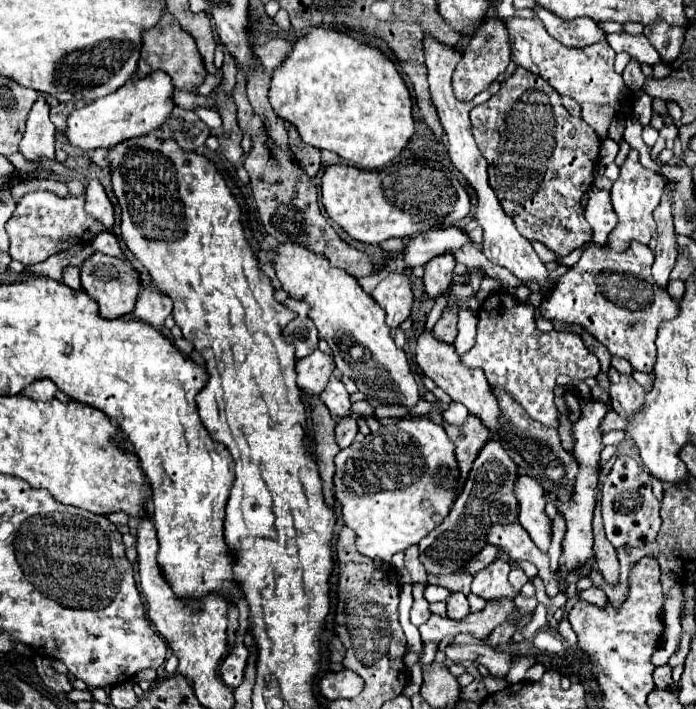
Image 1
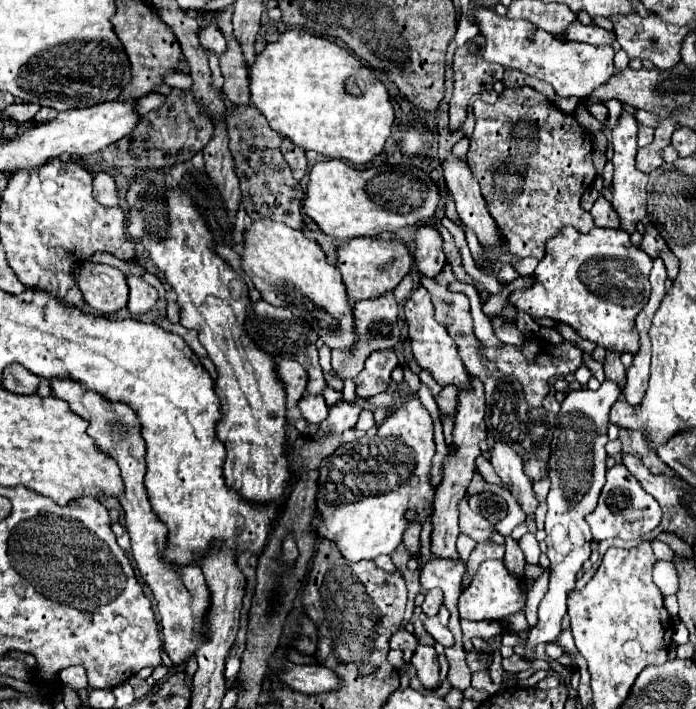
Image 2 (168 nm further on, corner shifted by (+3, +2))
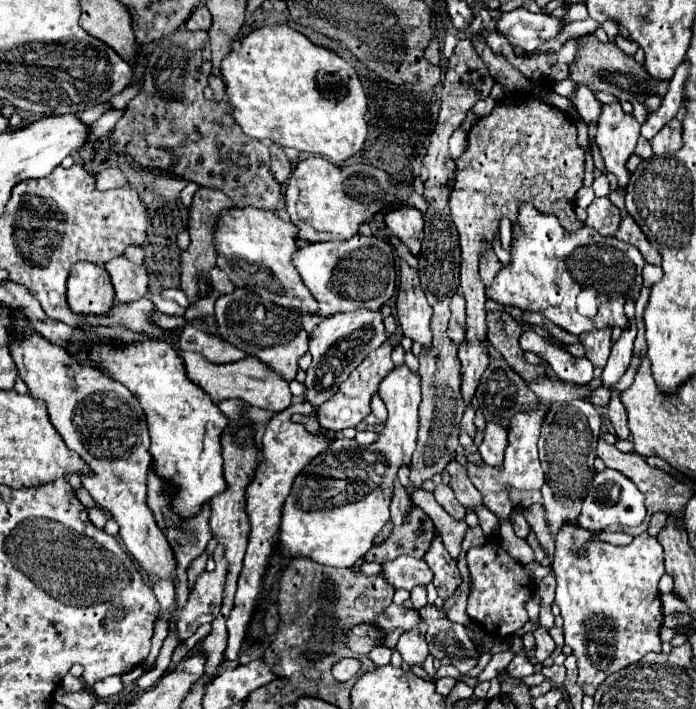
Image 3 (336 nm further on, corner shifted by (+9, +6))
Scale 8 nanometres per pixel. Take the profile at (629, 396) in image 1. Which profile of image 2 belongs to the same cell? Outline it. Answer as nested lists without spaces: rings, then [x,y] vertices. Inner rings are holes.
[[[606,352],[606,362],[604,362],[604,372],[606,372],[606,380],[614,380],[618,382],[620,392],[624,392],[626,388],[626,368],[620,362],[620,354],[618,352]]]

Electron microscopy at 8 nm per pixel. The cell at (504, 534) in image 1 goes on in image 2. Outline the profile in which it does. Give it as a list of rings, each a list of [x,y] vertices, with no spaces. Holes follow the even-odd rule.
[[[462,500],[460,502],[460,532],[470,536],[478,544],[488,544],[488,542],[492,542],[492,536],[494,536],[496,528],[486,518],[472,512],[468,502]]]

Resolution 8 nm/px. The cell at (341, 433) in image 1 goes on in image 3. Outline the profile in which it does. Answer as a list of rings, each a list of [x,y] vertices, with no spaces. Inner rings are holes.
[[[386,340],[380,348],[376,348],[374,352],[370,352],[364,358],[364,362],[360,366],[356,366],[356,370],[350,372],[348,380],[344,384],[340,384],[338,392],[326,404],[320,406],[320,410],[318,410],[318,422],[320,422],[320,426],[324,430],[340,432],[344,428],[356,428],[370,414],[370,400],[376,394],[380,380],[394,368],[394,364],[390,360],[390,352],[392,352],[392,346]]]

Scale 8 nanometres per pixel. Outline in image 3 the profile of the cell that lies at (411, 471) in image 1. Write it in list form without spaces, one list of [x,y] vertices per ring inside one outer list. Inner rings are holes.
[[[406,364],[396,366],[380,382],[378,394],[388,408],[388,420],[378,440],[372,446],[356,448],[350,460],[340,446],[336,450],[330,444],[296,476],[282,510],[278,540],[282,556],[302,556],[324,566],[350,568],[372,548],[372,540],[390,520],[392,480],[402,464],[410,464],[416,450],[420,376]]]

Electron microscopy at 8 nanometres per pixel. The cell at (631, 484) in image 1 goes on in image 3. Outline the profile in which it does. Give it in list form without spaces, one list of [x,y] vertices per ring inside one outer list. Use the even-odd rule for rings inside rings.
[[[604,470],[600,474],[594,476],[592,480],[592,490],[590,494],[586,494],[584,504],[582,504],[582,512],[578,516],[578,524],[586,530],[592,532],[600,532],[606,526],[640,526],[640,522],[646,516],[646,508],[644,508],[644,494],[622,474],[616,470]]]

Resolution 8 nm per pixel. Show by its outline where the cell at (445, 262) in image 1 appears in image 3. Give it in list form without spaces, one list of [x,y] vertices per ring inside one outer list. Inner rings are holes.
[[[402,204],[384,216],[384,224],[390,228],[394,236],[398,236],[414,256],[420,254],[420,244],[424,236],[424,220],[422,212],[410,204]]]

